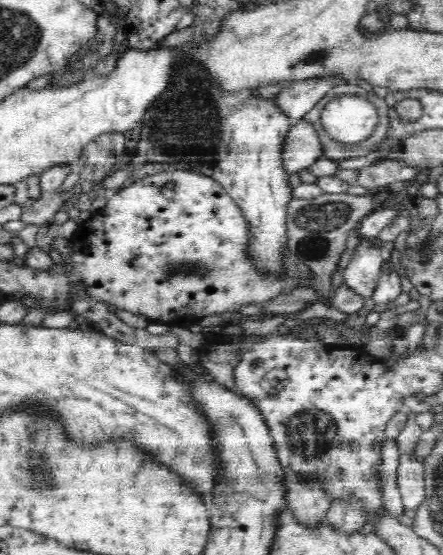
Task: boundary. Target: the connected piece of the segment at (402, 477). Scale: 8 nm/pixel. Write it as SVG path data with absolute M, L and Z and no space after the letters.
M413 454L402 455L397 468L397 487L410 510L418 510L426 502L423 462L417 459Z

